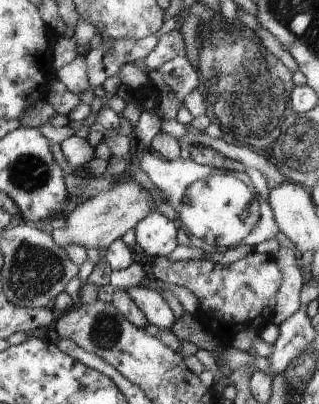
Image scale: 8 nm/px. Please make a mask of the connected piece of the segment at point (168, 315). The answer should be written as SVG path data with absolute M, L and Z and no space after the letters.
M143 286L129 287L125 291L129 293L129 297L133 299L135 305L143 312L149 324L163 330L164 328L170 329L175 323L175 313L167 304L164 296L158 291L153 291Z

